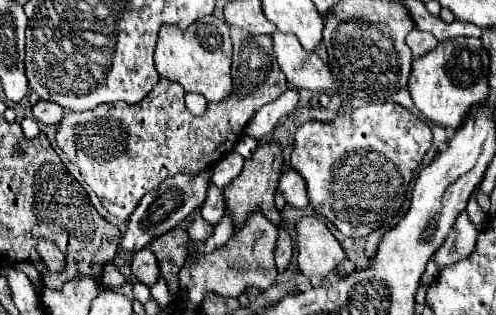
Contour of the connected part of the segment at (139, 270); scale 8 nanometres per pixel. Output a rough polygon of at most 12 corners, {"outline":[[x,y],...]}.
{"outline":[[149,248],[133,254],[131,272],[145,286],[159,278],[157,258]]}

